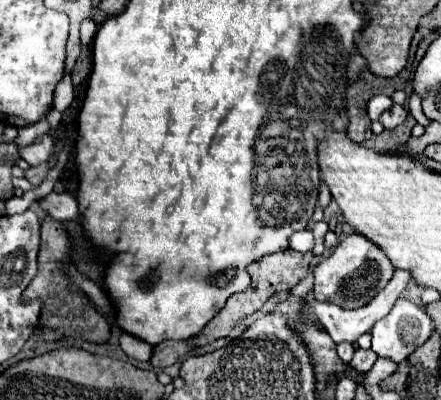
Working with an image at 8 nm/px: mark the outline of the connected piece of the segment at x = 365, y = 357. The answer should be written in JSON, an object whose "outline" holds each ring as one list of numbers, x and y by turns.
{"outline":[[356,349,354,353,354,359,352,359,352,367,358,371,358,373,368,373,374,365,374,361,378,359,378,355,370,349,370,351,364,351,364,349]]}

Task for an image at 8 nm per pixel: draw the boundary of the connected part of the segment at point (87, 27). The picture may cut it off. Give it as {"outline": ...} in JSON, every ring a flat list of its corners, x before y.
{"outline":[[84,19,82,21,82,25,80,25,80,37,82,37,82,43,84,45,88,45,92,41,96,29,98,29,98,25,96,25,94,19]]}

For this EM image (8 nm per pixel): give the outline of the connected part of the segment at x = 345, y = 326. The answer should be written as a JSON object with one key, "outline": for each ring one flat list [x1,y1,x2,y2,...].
{"outline":[[396,271,394,277,390,279,390,283,384,287,384,291,380,291,380,295,376,295,368,305,360,307,360,309,342,309,342,307,336,307,332,303,326,303,326,301,316,301,316,299,308,299,304,303,304,313,308,317,314,317,314,323,320,325,322,329,328,331,328,335,334,339,334,343,342,343,342,341,350,341,350,343,356,343,356,339,362,335,362,333,368,333,374,323,378,319,382,319,384,315,388,315,388,311,394,307,396,299,400,297,400,293,406,289,406,285,410,283,412,275,408,271]]}

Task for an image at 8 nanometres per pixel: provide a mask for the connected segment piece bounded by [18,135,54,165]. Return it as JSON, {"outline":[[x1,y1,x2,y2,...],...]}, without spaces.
{"outline":[[44,135,40,141,36,141,32,147,18,147,20,155,24,155,24,161,28,161,30,165,40,165,46,163,50,153,52,153,54,141,50,135]]}

